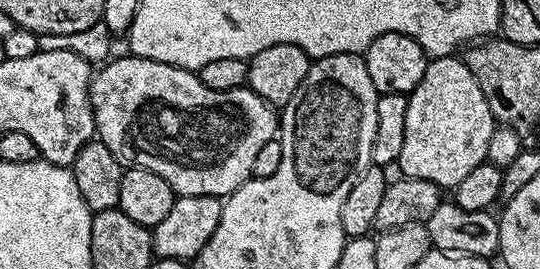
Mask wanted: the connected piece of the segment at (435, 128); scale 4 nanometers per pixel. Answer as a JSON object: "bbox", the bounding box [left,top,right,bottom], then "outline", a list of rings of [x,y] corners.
{"bbox":[395,56,495,188],"outline":[[[457,56],[447,58],[434,58],[429,63],[427,72],[423,72],[423,80],[419,80],[419,84],[407,96],[409,103],[407,104],[407,129],[403,132],[403,152],[399,152],[395,166],[401,169],[400,173],[407,178],[415,180],[431,180],[431,184],[442,188],[452,188],[459,184],[459,180],[464,180],[474,168],[479,168],[481,162],[487,159],[487,144],[491,144],[491,136],[495,129],[495,119],[491,108],[487,104],[487,96],[483,96],[483,88],[479,88],[479,80],[475,80],[475,76],[471,72],[471,68],[467,68],[467,64]]]}

